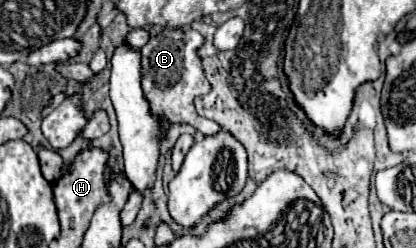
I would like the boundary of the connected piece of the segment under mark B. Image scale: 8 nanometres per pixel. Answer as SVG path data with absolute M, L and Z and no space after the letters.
M162 30L158 36L152 36L148 44L144 44L142 50L142 86L144 94L148 94L148 100L152 102L154 114L164 114L170 122L188 122L198 128L202 124L202 118L196 114L192 98L194 94L206 94L208 82L204 78L198 48L202 46L204 38L194 32L182 32L182 30Z

